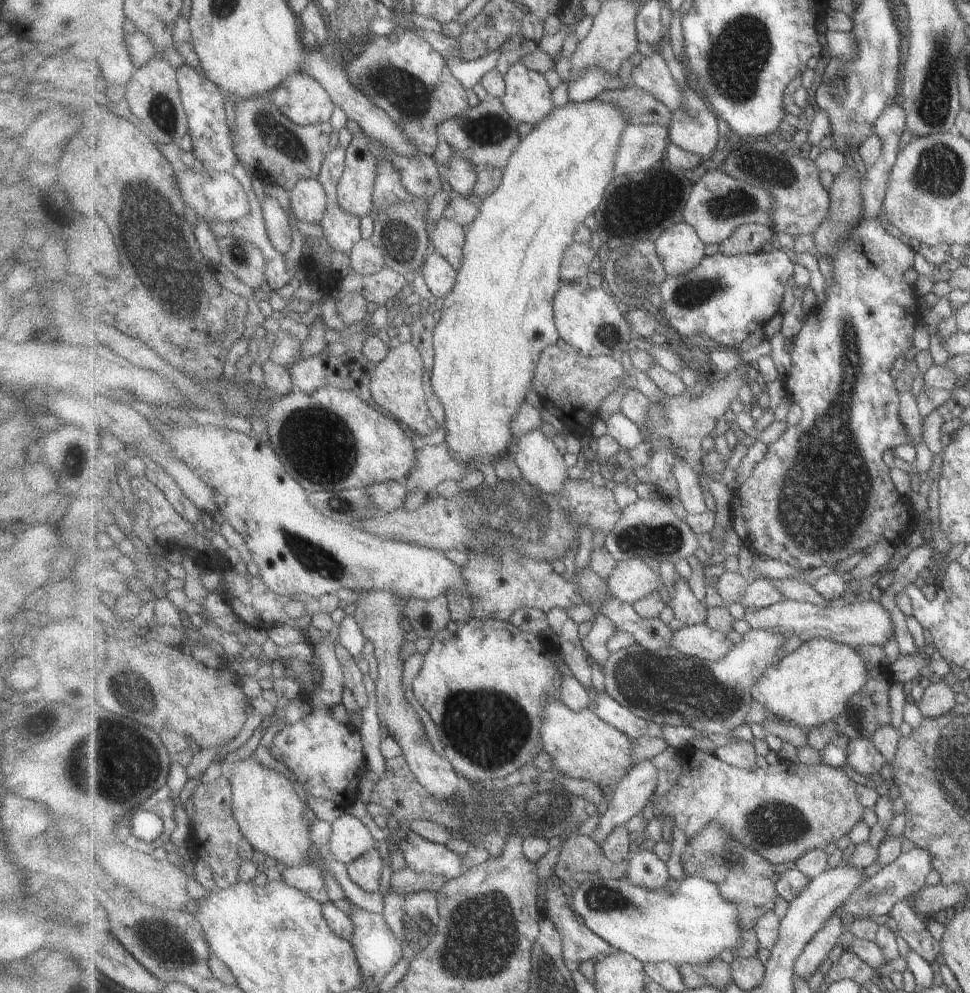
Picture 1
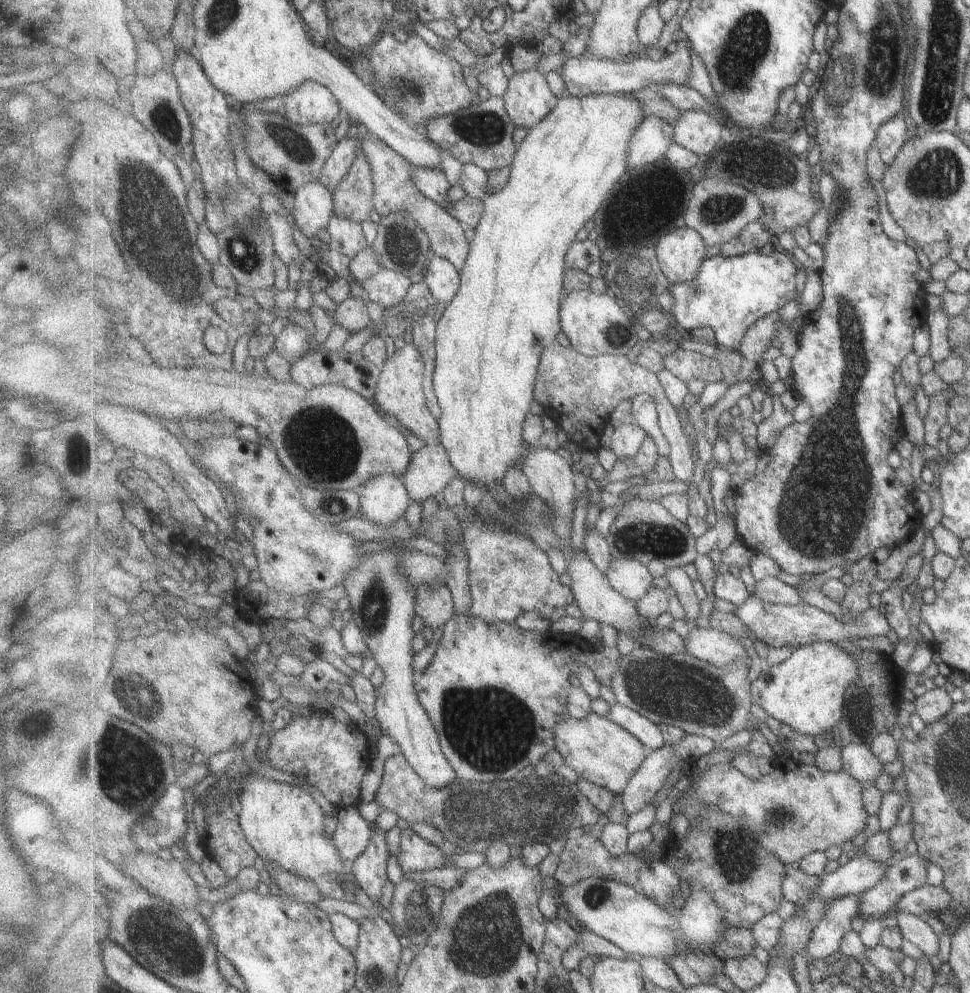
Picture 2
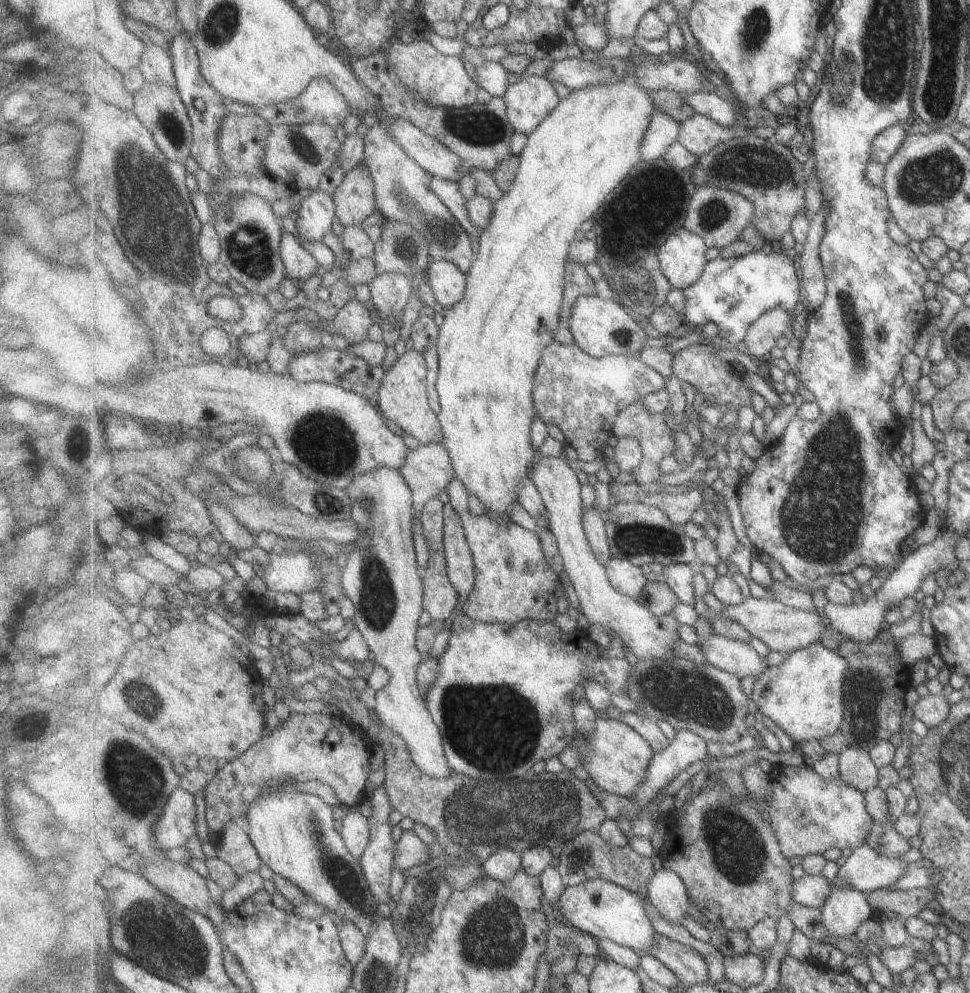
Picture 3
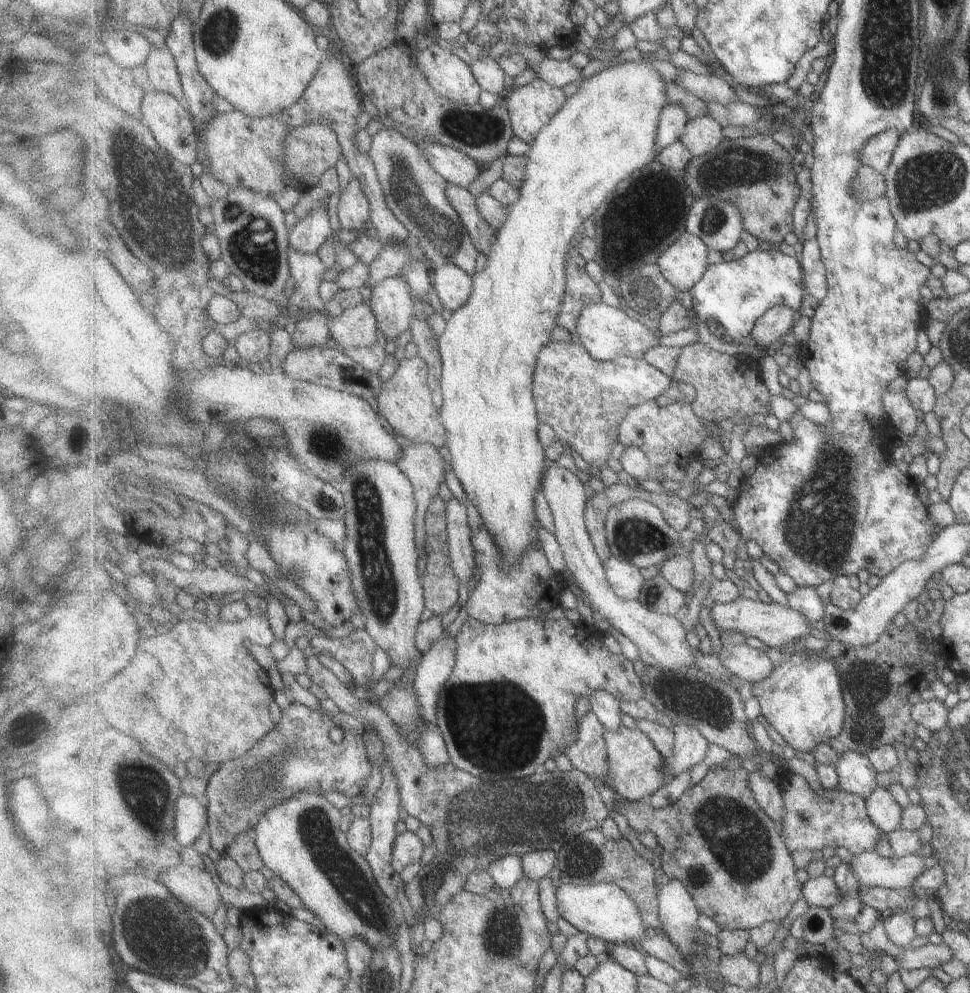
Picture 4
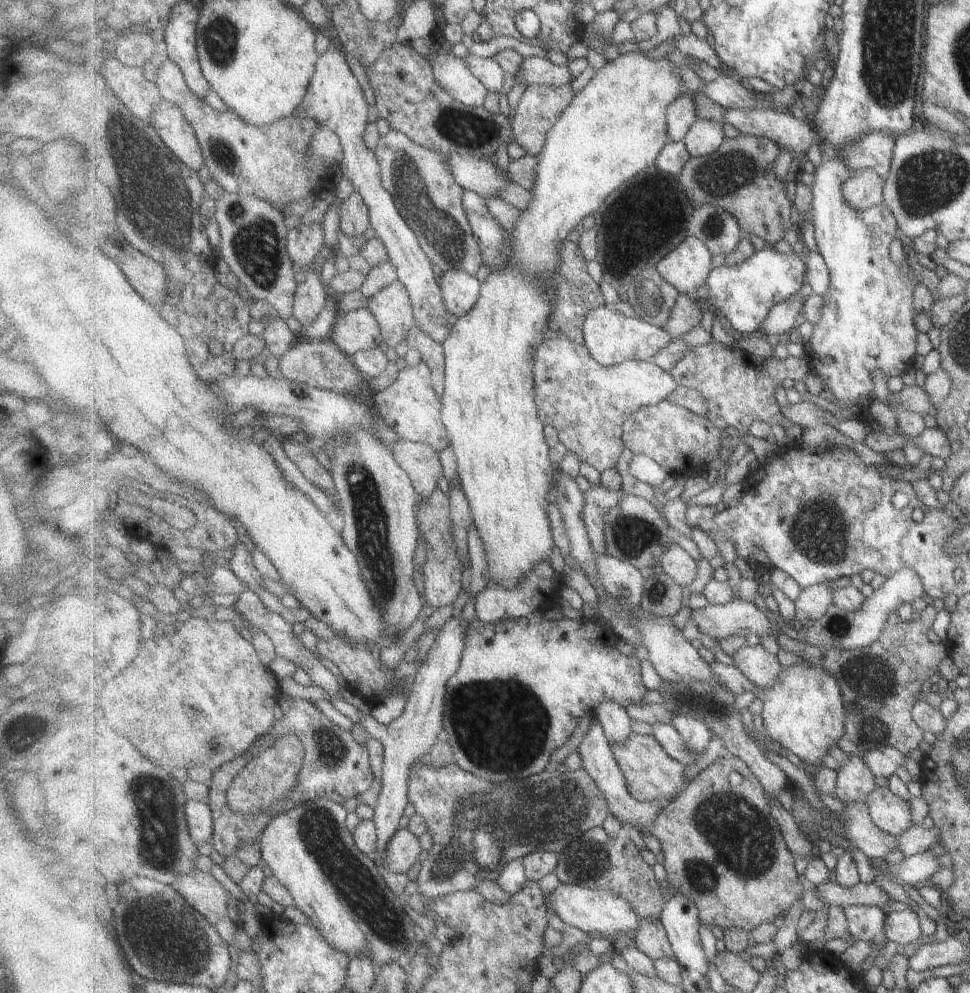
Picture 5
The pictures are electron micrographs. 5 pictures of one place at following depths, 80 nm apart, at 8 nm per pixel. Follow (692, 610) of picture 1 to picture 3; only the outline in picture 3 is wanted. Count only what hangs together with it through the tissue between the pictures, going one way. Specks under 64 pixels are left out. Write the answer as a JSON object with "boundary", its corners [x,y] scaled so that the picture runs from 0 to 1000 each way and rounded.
{"boundary":[[[704,567],[692,568],[692,570],[685,571],[684,576],[687,588],[698,598],[701,606],[712,611],[719,605],[719,596],[714,590],[716,570]]]}

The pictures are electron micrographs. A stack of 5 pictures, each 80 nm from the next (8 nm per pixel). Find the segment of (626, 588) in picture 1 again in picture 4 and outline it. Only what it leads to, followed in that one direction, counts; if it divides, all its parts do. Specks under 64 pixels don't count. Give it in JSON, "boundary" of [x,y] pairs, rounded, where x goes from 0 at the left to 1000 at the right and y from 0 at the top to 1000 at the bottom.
{"boundary":[[[631,560],[623,565],[627,586],[632,594],[645,604],[659,603],[666,584],[661,580],[661,574],[651,566]]]}

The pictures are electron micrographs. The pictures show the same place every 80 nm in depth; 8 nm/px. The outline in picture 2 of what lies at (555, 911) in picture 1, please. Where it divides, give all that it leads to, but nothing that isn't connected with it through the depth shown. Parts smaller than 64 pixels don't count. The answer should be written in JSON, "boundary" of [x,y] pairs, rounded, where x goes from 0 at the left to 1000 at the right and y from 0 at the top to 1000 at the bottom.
{"boundary":[[[575,913],[575,914],[576,914],[576,920],[574,924],[578,924],[581,927],[589,928],[590,932],[595,933],[595,937],[598,939],[598,947],[595,950],[593,950],[587,957],[585,957],[585,959],[580,962],[580,969],[587,976],[596,977],[599,968],[604,963],[610,963],[615,965],[628,964],[628,965],[634,965],[636,967],[645,967],[646,965],[657,966],[657,967],[661,966],[661,963],[646,960],[642,958],[639,954],[629,949],[629,947],[619,944],[618,942],[614,942],[612,939],[609,939],[603,935],[597,934],[595,931],[593,931],[593,928],[590,927],[590,923],[588,923],[588,921],[586,921],[586,919],[579,913]]]}

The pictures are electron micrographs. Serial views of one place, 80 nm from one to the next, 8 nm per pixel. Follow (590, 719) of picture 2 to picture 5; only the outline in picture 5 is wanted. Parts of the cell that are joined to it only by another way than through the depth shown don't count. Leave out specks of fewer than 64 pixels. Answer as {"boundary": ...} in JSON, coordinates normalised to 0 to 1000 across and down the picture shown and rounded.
{"boundary":[[[653,738],[645,748],[633,749],[631,754],[644,780],[648,796],[658,807],[678,806],[682,814],[686,814],[709,794],[710,789],[706,788],[707,769],[694,763],[675,740],[661,741]]]}

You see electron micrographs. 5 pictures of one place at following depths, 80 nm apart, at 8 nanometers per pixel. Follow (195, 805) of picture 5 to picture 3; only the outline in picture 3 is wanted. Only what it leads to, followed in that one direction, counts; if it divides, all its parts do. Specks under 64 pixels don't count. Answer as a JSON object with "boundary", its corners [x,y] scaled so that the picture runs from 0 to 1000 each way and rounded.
{"boundary":[[[184,793],[178,801],[170,810],[168,821],[164,823],[164,827],[160,832],[160,845],[163,853],[168,856],[178,855],[182,853],[191,853],[195,848],[195,844],[199,844],[203,840],[203,812],[201,812],[201,802]]]}

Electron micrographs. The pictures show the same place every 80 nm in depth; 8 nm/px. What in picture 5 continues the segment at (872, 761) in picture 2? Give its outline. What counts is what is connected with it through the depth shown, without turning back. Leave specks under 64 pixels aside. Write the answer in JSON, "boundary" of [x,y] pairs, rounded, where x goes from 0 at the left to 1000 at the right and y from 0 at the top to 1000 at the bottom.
{"boundary":[[[875,760],[875,765],[865,775],[863,794],[859,802],[869,809],[877,806],[894,809],[898,798],[904,794],[902,779],[898,777],[898,773],[892,769],[890,763]]]}

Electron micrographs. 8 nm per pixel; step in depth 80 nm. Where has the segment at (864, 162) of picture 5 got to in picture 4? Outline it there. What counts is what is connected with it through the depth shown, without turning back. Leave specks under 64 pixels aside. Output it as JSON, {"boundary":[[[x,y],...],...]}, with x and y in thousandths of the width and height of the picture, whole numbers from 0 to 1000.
{"boundary":[[[925,129],[904,135],[895,143],[895,149],[891,157],[892,164],[911,173],[916,168],[931,136],[932,134]]]}

